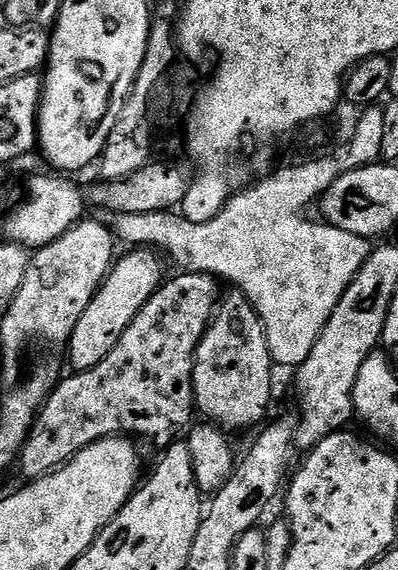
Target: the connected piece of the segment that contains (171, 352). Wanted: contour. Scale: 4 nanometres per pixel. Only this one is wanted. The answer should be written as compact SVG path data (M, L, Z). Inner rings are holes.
M180 271L175 275L177 277L169 276L148 300L146 307L142 307L142 311L134 315L130 327L122 331L122 339L114 343L114 351L110 351L110 355L106 355L106 359L102 359L98 367L90 367L90 371L81 373L73 372L72 377L65 376L57 380L52 394L44 400L40 414L20 452L18 470L20 469L24 479L46 476L78 455L78 451L103 437L145 437L159 447L167 447L193 424L192 372L196 362L196 348L202 335L208 330L221 300L221 282L208 273Z

